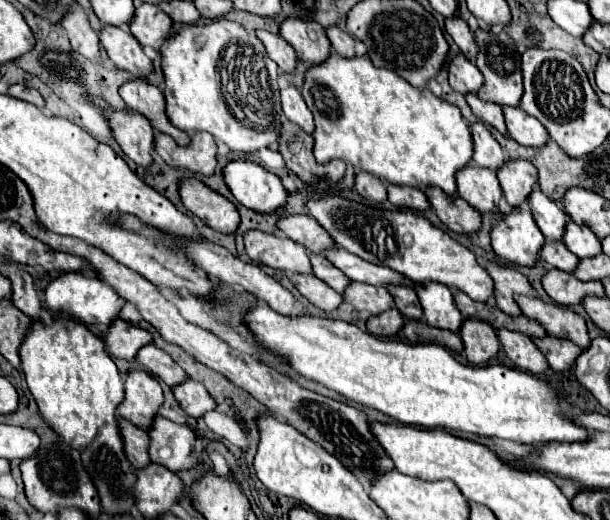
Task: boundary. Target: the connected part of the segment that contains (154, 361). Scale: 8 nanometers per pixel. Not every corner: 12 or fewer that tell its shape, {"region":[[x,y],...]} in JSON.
{"region":[[154,344],[136,360],[170,388],[184,380],[184,370]]}

